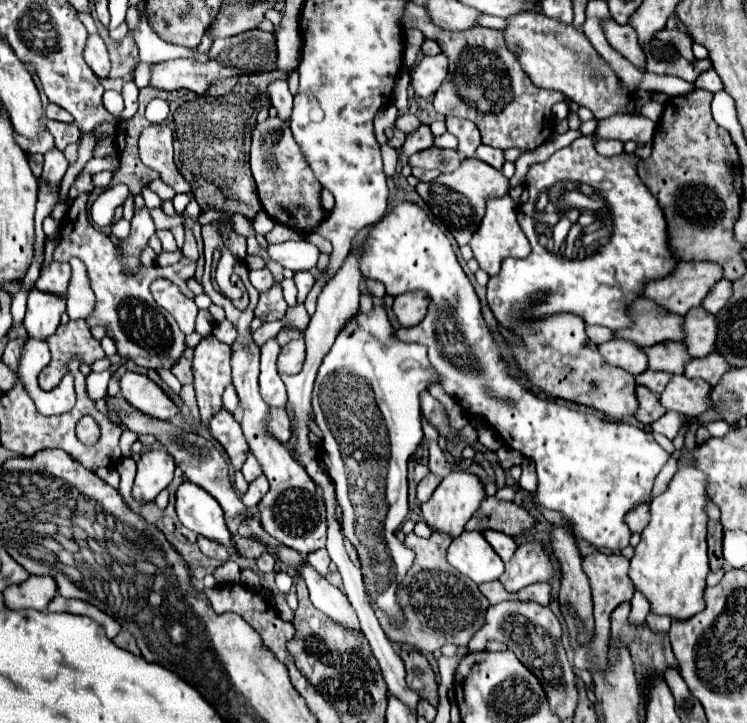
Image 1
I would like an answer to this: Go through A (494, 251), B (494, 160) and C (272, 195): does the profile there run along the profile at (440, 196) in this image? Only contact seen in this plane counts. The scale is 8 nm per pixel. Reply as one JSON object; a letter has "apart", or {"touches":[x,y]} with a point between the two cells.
{"A":{"touches":[484,213]},"B":{"touches":[487,163]},"C":"apart"}

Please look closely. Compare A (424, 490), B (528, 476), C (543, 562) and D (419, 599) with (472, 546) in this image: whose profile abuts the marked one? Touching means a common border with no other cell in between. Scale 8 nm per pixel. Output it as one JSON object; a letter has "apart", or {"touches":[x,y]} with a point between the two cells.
{"A":"apart","B":"apart","C":{"touches":[503,571]},"D":{"touches":[457,568]}}

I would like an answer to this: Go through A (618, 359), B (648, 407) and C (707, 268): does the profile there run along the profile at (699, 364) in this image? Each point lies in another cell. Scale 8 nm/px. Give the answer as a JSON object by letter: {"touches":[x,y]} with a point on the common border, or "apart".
{"A":"apart","B":"apart","C":"apart"}

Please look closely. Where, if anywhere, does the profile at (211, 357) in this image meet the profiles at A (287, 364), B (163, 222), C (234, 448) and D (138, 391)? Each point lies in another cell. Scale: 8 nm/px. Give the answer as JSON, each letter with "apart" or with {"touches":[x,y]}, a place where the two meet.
{"A":"apart","B":"apart","C":{"touches":[213,414]},"D":"apart"}

